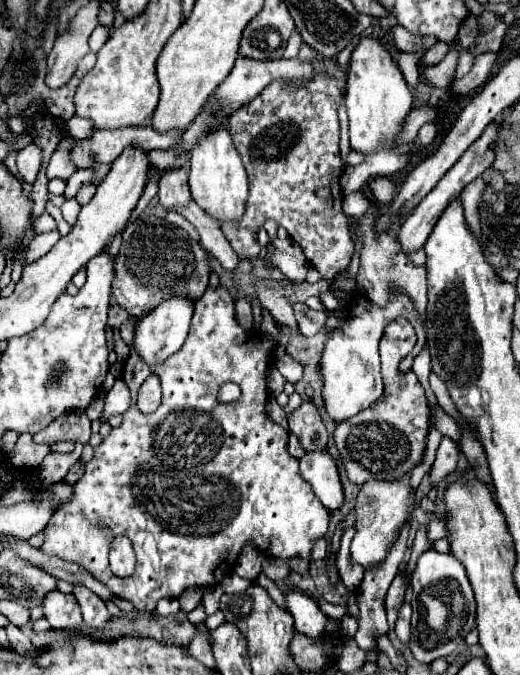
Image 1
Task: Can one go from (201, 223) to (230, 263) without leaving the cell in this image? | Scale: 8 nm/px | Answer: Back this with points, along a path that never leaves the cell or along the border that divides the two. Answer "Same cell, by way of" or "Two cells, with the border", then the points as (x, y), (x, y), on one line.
Same cell, by way of (212, 243)

